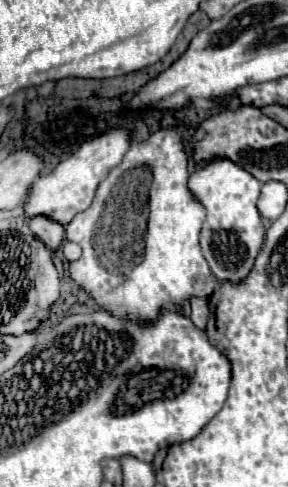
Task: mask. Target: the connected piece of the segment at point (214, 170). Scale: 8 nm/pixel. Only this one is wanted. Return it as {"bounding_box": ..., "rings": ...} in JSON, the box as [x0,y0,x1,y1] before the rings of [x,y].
{"bounding_box":[188,160,266,282],"rings":[[[212,160],[196,170],[188,180],[188,188],[206,208],[206,222],[200,232],[200,248],[212,274],[222,282],[244,282],[262,248],[266,228],[256,210],[260,186],[262,184],[252,174],[230,160]]]}

